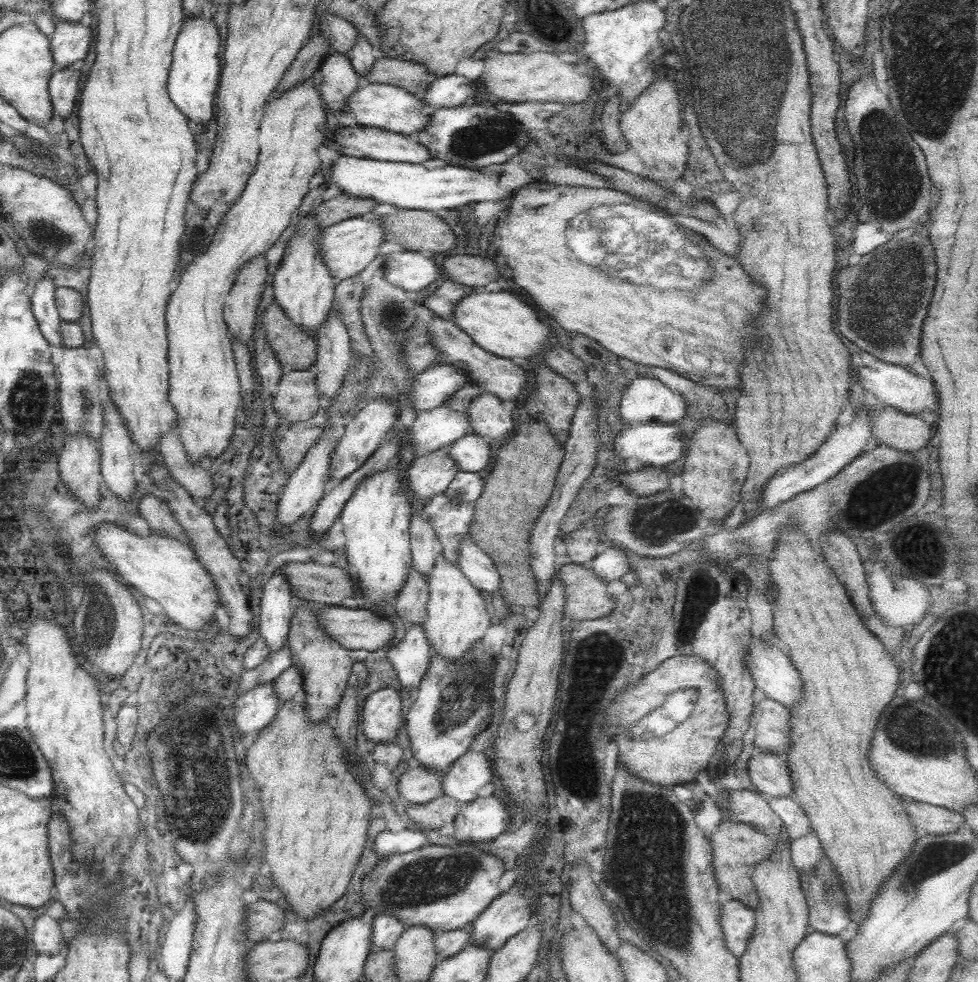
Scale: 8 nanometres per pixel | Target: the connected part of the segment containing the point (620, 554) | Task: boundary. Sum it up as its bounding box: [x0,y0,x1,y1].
[589,544,629,584]

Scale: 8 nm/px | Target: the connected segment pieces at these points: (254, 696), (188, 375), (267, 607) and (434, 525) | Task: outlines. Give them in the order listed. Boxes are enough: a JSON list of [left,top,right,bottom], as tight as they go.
[[233,681,279,748],[164,33,330,465],[255,567,293,654],[420,493,473,562]]

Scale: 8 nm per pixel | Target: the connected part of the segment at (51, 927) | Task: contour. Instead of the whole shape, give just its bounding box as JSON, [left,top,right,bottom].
[31,916,64,955]

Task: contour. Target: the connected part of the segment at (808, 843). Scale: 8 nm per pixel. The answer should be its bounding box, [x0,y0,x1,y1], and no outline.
[789,827,823,874]

